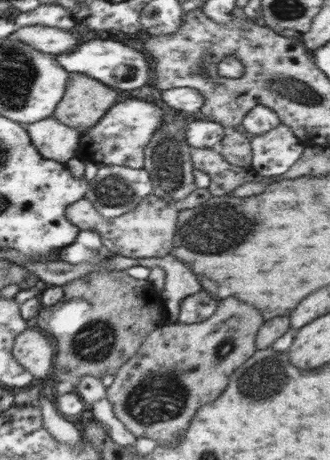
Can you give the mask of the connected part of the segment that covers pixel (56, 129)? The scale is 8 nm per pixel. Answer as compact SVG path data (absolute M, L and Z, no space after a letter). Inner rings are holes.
M51 115L24 128L31 144L44 159L65 163L75 154L79 133Z

